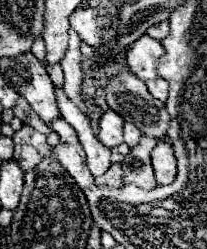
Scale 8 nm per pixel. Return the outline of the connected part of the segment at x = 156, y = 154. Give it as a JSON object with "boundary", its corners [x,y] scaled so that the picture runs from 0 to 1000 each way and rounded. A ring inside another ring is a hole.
{"boundary":[[[816,566],[758,574],[758,590],[729,606],[729,647],[739,647],[758,735],[768,743],[836,735],[836,719],[855,703],[855,639],[845,639],[845,606]]]}

